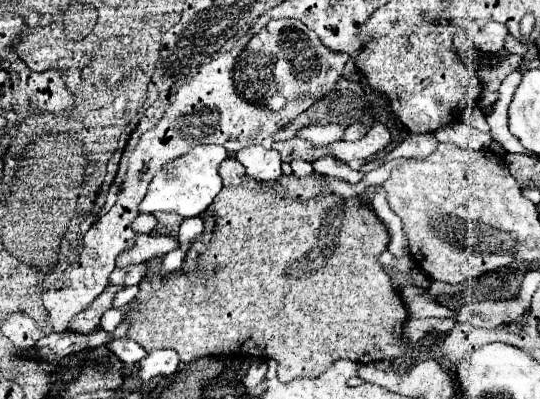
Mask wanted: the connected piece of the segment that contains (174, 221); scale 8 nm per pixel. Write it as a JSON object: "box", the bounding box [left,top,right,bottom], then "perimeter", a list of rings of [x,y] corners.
{"box":[154,212,182,240],"perimeter":[[[154,212],[158,224],[154,230],[158,230],[162,236],[170,236],[174,240],[178,240],[178,232],[180,232],[180,224],[182,224],[182,216],[178,214],[170,214],[170,212]]]}

